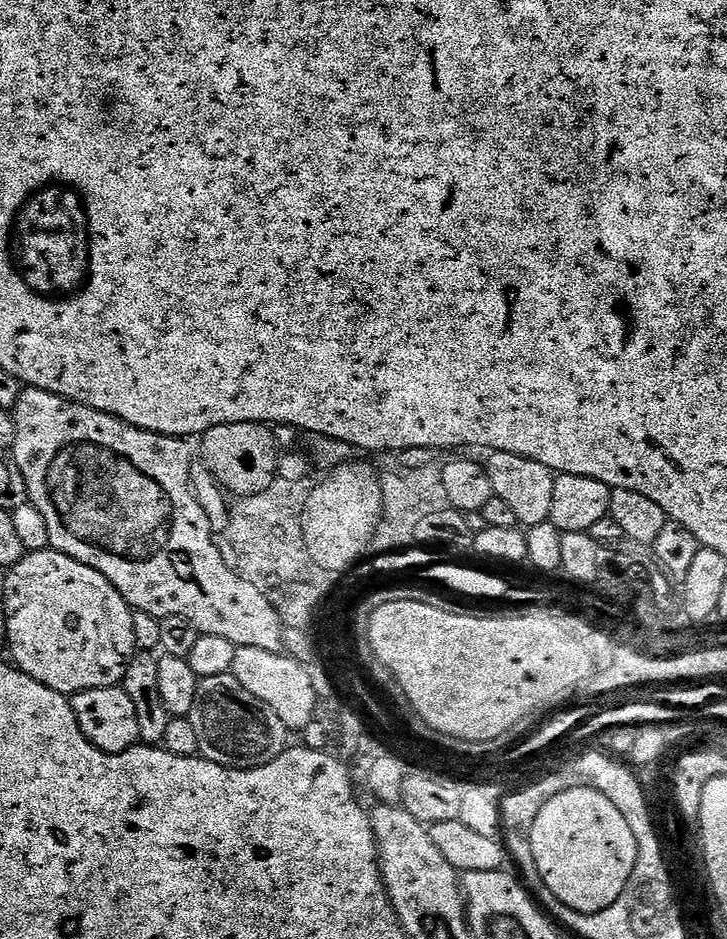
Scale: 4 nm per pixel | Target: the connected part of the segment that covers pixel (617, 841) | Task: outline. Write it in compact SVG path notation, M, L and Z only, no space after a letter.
M568 788L556 796L551 796L538 810L530 834L532 853L536 863L536 876L544 879L546 887L552 891L552 900L561 900L579 912L601 912L622 894L634 866L642 856L642 849L636 838L636 831L622 818L622 810L606 798L596 788Z

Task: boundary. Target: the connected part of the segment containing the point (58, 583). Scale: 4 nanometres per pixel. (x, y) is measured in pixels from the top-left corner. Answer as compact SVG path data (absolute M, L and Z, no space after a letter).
M45 550L42 552L30 552L25 555L24 559L18 561L15 566L7 569L4 580L4 604L2 610L6 614L6 630L8 639L6 647L12 651L10 660L15 667L21 672L26 673L30 678L42 682L42 686L50 686L50 690L60 692L63 696L73 697L77 692L86 690L98 690L99 688L115 688L124 679L124 669L128 661L136 655L138 649L134 642L134 618L132 617L133 609L129 608L128 603L118 594L118 590L98 570L70 558L64 552L54 552Z

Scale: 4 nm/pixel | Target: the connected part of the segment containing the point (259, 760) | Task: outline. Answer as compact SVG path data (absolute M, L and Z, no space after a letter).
M218 674L200 681L194 710L186 717L198 734L198 753L203 759L227 768L261 768L289 747L290 729L262 702L254 698L238 678Z

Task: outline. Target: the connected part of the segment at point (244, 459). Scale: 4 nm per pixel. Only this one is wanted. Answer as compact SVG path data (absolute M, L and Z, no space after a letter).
M219 424L199 437L198 456L225 493L263 496L277 478L278 447L271 427L262 424Z

